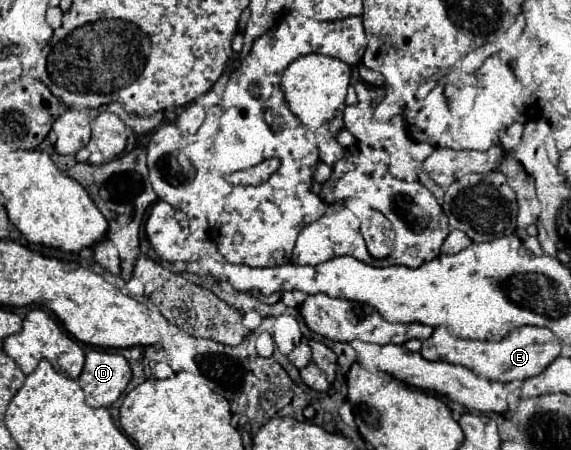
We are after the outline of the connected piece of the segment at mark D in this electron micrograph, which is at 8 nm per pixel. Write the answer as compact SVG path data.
M89 350L77 382L87 392L89 406L110 408L124 393L132 377L129 362L107 350Z

